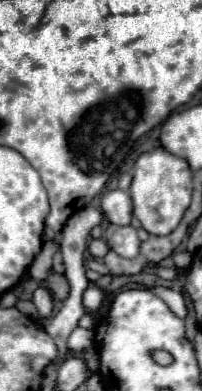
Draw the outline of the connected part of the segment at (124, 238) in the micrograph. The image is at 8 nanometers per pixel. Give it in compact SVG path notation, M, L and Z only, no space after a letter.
M109 225L107 227L107 233L105 233L105 241L107 245L121 257L125 259L133 259L137 257L139 253L139 247L141 247L141 241L137 237L137 231L127 225L127 227L115 227L115 225Z

